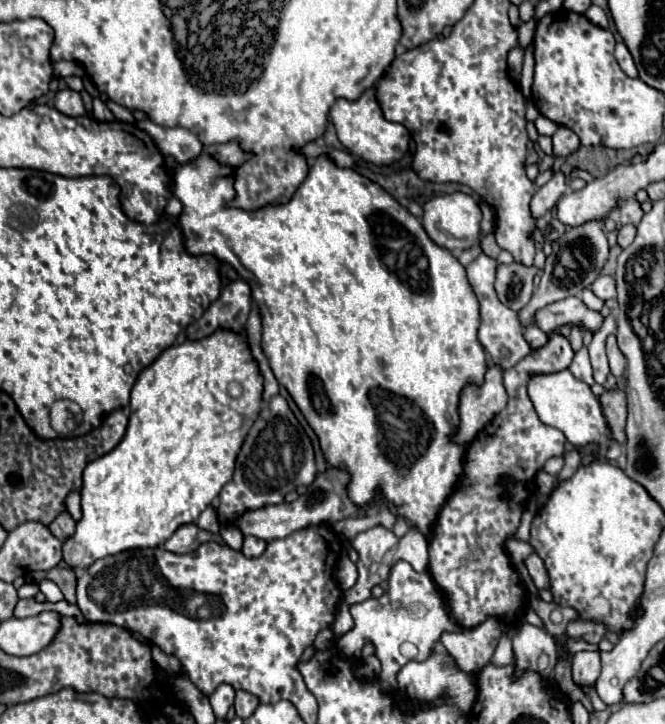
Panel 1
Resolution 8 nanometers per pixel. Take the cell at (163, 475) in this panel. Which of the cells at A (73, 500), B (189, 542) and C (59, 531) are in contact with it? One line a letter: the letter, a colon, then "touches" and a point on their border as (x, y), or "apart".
A: touches (81, 507)
B: touches (175, 530)
C: touches (71, 534)

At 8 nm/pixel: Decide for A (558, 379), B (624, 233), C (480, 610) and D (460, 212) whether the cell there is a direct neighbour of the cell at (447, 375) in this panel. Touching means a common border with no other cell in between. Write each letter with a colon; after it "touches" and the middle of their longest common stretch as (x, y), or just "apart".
A: apart
B: apart
C: touches (451, 494)
D: touches (433, 240)

